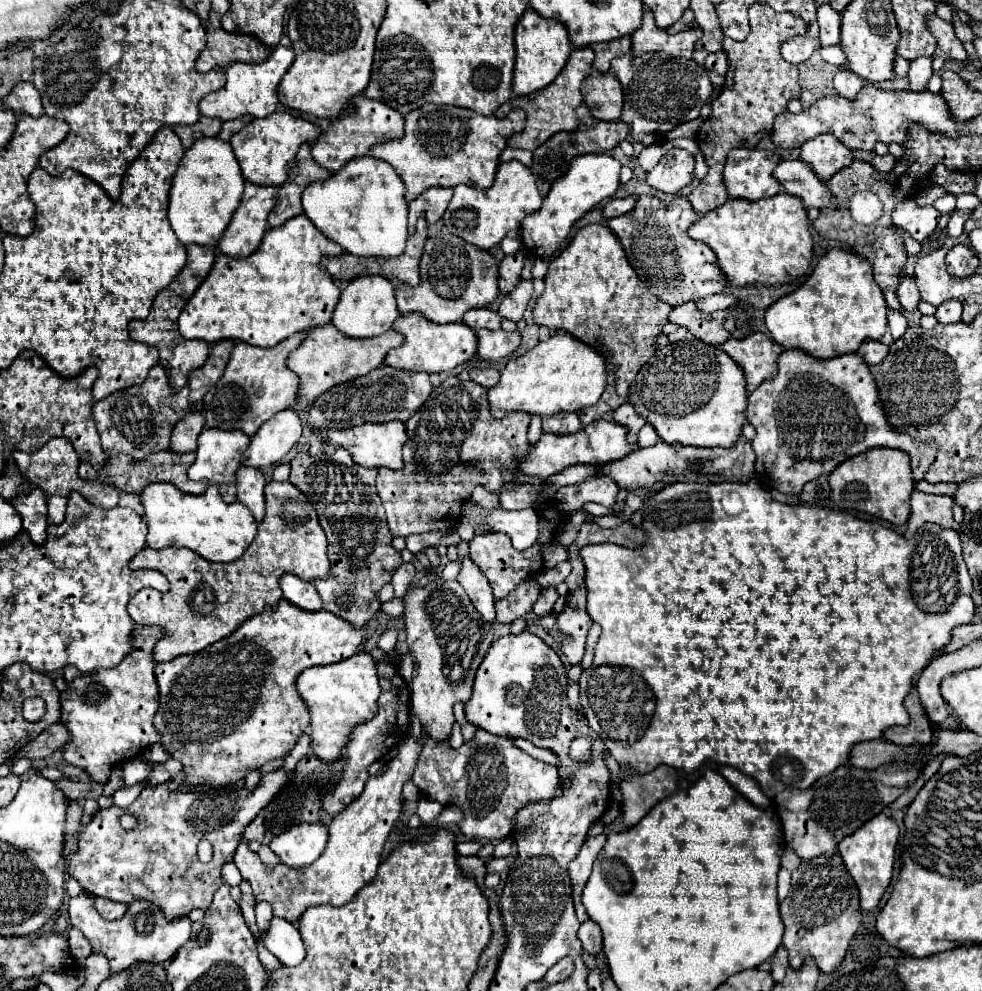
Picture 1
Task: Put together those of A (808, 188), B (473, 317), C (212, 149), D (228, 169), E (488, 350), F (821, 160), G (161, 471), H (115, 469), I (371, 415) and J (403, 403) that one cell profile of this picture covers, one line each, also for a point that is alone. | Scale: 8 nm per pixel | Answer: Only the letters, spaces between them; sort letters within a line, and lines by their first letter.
A
B
C D
E
F
G H
I J

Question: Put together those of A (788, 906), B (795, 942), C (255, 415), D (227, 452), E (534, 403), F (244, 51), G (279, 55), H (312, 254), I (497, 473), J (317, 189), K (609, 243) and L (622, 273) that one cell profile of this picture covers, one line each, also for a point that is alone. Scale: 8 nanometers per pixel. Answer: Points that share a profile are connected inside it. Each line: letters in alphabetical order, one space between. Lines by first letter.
A B
C
D
E
F
G
H
I
J
K L

